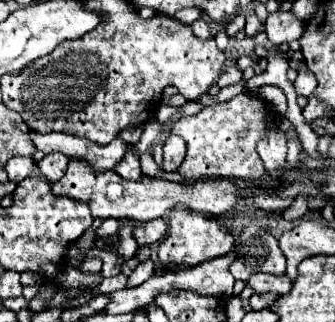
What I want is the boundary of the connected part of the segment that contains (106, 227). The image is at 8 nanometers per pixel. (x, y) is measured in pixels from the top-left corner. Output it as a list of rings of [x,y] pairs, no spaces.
[[[102,220],[100,228],[96,228],[96,240],[98,238],[110,238],[118,232],[118,220]]]

